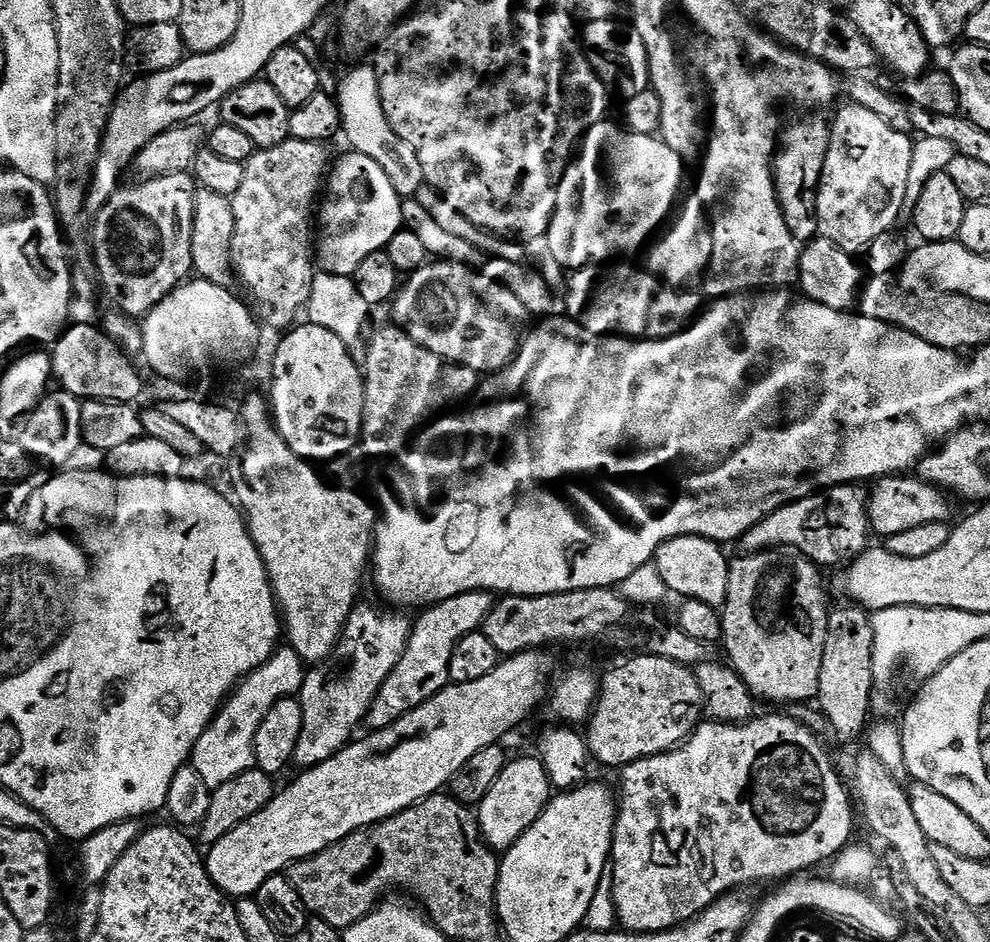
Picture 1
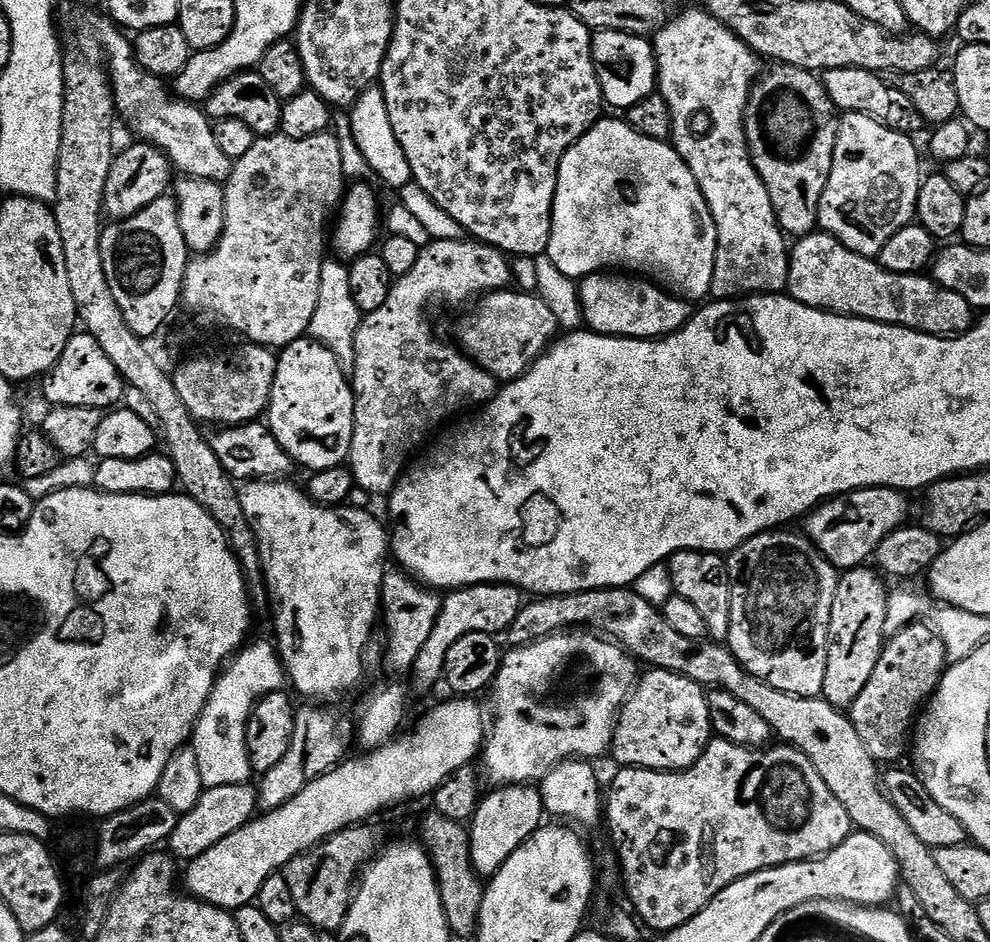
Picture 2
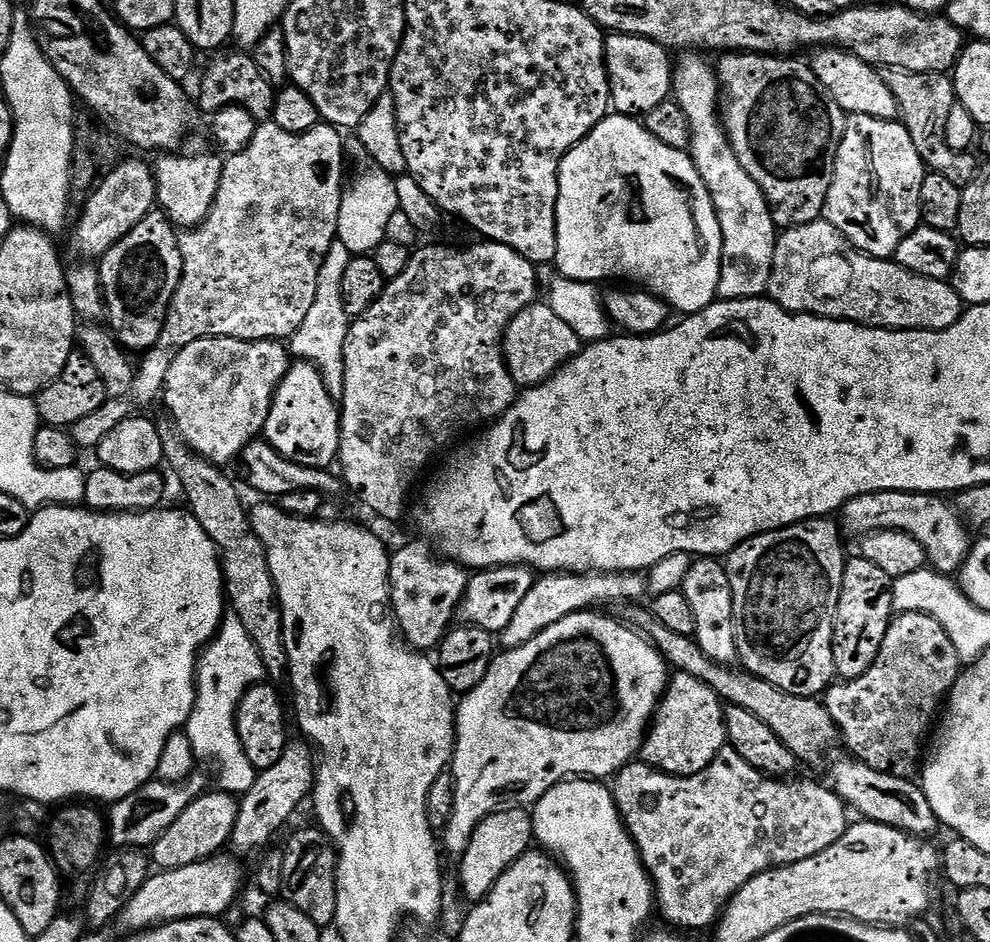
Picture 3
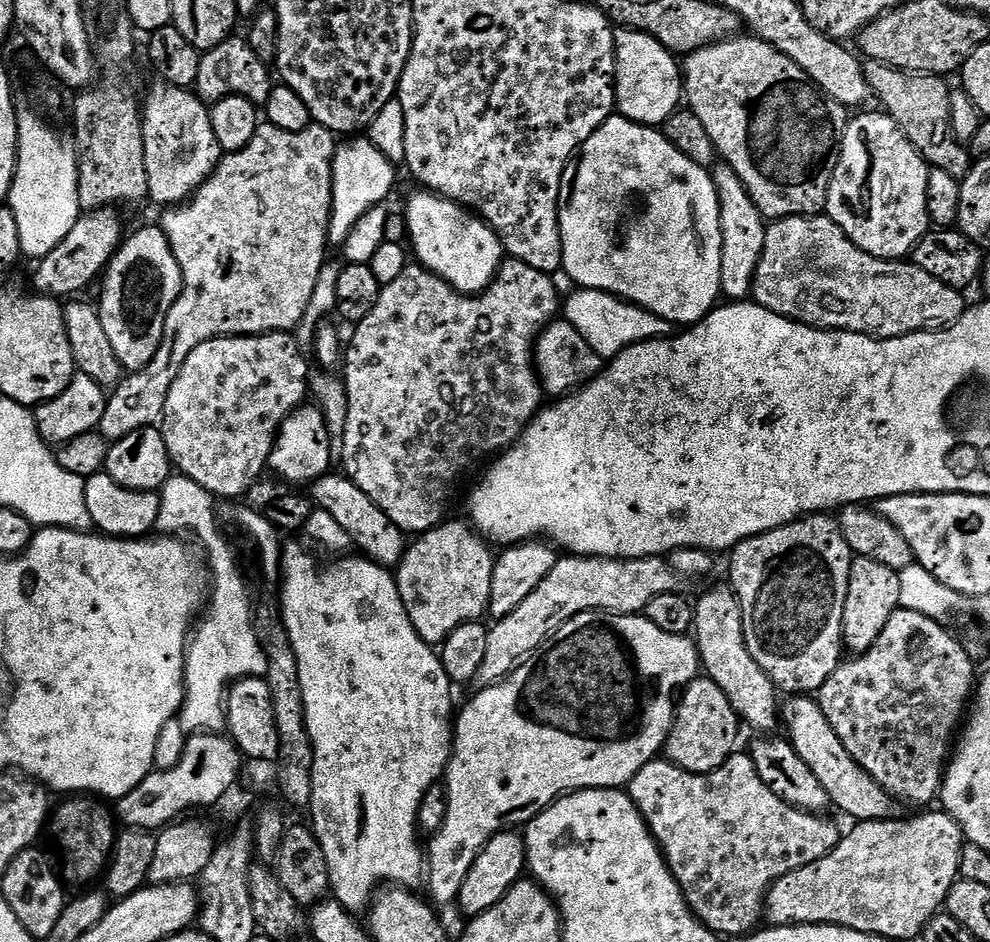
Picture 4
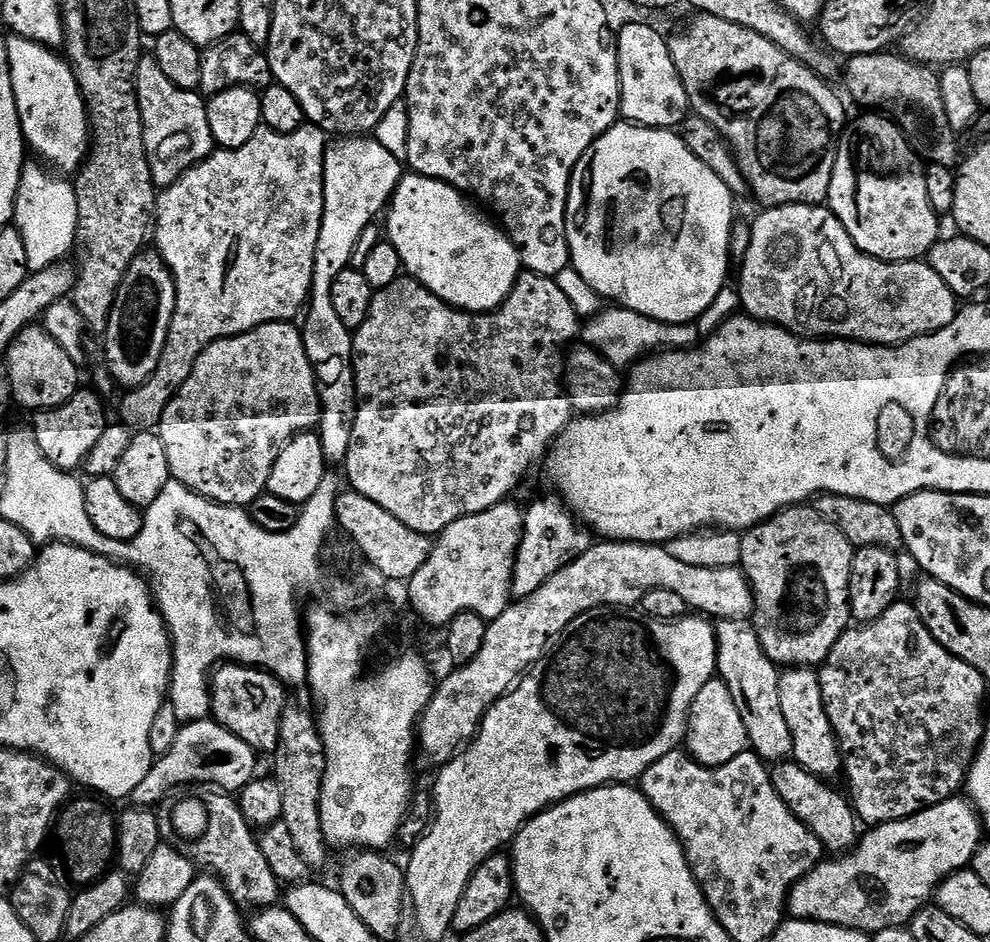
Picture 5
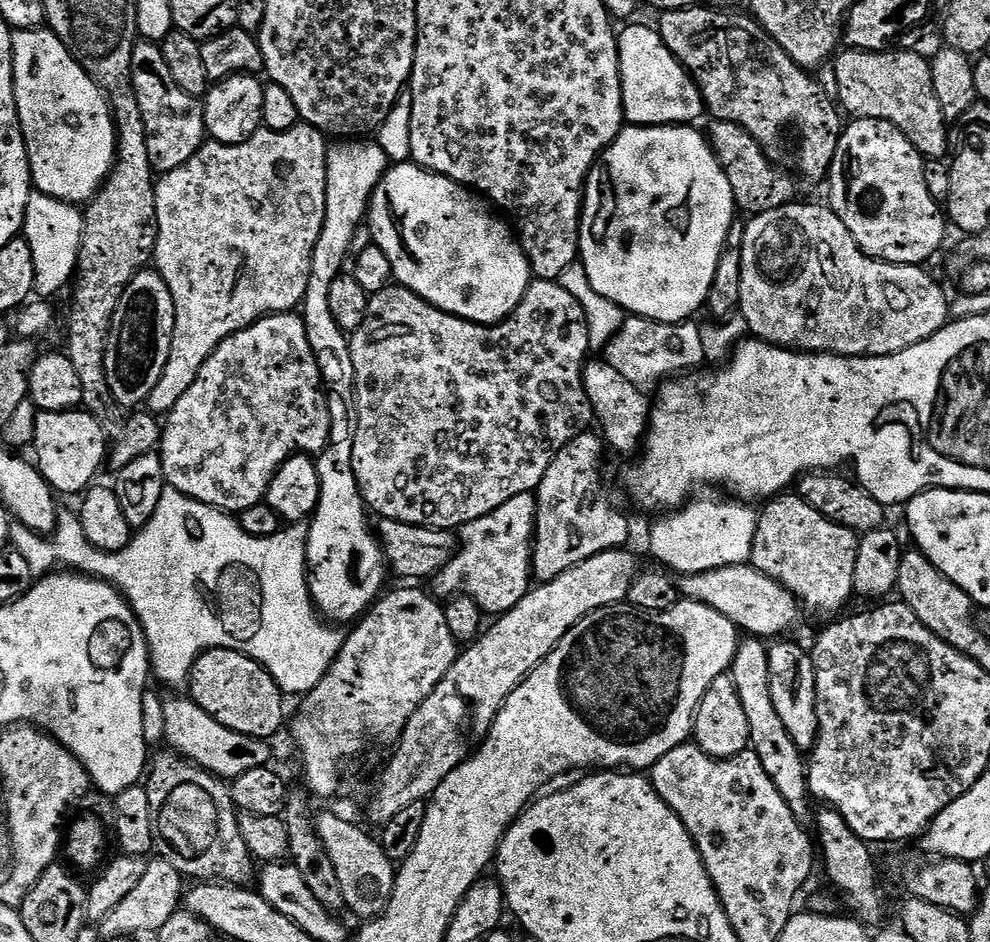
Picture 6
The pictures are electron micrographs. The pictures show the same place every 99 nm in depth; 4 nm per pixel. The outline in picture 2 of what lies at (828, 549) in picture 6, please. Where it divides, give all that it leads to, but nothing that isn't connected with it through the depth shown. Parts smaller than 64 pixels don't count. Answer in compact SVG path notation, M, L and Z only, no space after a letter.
M792 530L761 532L727 557L728 573L732 576L732 605L726 647L742 667L754 674L754 678L762 678L762 682L774 686L774 690L814 698L823 693L826 682L830 618L840 576L838 569L803 531L788 531Z

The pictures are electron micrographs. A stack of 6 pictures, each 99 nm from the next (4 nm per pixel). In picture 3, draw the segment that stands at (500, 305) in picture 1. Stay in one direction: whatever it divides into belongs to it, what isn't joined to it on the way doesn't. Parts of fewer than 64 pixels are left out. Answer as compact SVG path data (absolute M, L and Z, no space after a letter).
M537 302L523 308L510 322L504 335L504 358L521 389L533 388L546 382L581 350L582 341L578 334L554 314L547 302Z

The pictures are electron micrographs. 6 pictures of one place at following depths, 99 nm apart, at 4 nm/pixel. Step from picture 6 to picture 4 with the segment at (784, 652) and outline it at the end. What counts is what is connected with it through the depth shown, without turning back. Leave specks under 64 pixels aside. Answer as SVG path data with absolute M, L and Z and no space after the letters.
M792 694L785 700L788 701L785 704L783 701L782 716L783 719L784 716L788 719L787 739L798 758L802 758L802 762L806 762L810 770L814 770L814 778L818 778L822 790L830 794L832 808L853 816L853 821L856 822L897 819L901 815L901 801L878 786L878 782L874 782L874 778L870 778L870 774L866 774L866 770L862 770L862 766L854 762L846 746L842 746L838 734L834 734L826 714L820 709L819 699L808 694Z

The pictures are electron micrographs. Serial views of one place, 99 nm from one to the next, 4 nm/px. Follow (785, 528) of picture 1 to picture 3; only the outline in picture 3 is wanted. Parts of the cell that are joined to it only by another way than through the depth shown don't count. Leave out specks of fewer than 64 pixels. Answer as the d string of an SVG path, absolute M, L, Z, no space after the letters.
M875 492L862 494L844 505L838 520L843 531L855 538L874 532L898 530L918 538L926 550L931 567L941 574L959 573L970 551L970 529L947 499L926 492Z

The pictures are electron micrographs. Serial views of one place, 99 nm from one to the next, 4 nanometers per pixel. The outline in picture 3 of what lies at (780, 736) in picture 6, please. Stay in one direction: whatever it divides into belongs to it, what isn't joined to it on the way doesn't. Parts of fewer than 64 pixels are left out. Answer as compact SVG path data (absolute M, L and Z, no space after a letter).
M716 558L693 559L682 590L686 594L686 602L690 602L694 609L694 638L698 646L702 646L702 654L719 664L735 665L740 659L740 651L734 618L734 594L727 567Z

